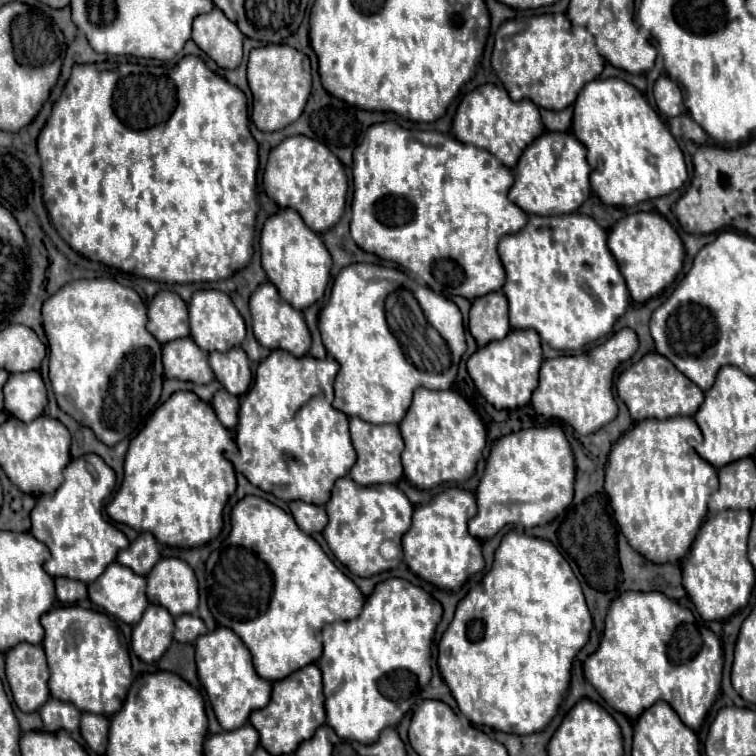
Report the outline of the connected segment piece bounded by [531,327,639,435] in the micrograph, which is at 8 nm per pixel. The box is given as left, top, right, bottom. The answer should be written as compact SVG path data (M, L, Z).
M629 327L617 331L603 345L593 347L581 355L563 355L545 359L539 371L539 385L533 391L531 405L539 415L555 417L569 423L579 435L589 435L617 417L617 403L613 399L613 373L621 361L627 361L637 349L637 333Z

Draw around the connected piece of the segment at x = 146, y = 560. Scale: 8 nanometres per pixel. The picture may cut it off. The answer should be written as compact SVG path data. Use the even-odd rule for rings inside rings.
M139 533L139 537L123 551L119 551L117 561L129 569L133 569L137 575L147 575L153 565L159 561L159 547L157 539L151 533Z

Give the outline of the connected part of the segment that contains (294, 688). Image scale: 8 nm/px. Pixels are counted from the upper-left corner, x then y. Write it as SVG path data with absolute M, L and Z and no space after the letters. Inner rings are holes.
M309 663L289 677L275 681L271 703L251 713L249 721L259 731L263 749L267 749L271 755L291 755L301 741L311 739L315 729L325 723L325 697L319 667L315 663Z

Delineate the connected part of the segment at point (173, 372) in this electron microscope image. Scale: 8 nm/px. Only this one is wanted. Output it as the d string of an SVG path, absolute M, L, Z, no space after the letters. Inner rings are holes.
M183 337L179 341L169 341L163 345L163 367L165 377L191 381L191 383L211 383L215 379L209 363L207 353L191 341L191 337Z

